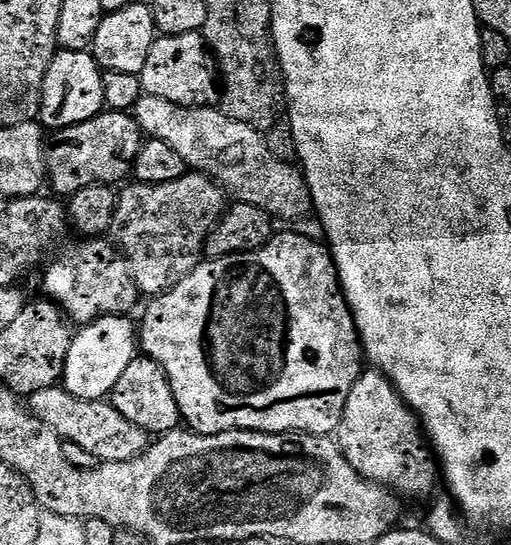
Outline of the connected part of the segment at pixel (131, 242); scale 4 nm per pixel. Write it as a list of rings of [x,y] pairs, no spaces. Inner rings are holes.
[[[191,170],[182,178],[174,178],[174,182],[132,182],[124,187],[119,189],[116,197],[111,239],[132,267],[137,289],[143,295],[145,292],[148,298],[161,296],[182,282],[182,278],[205,259],[208,235],[226,211],[226,193],[209,176]]]

